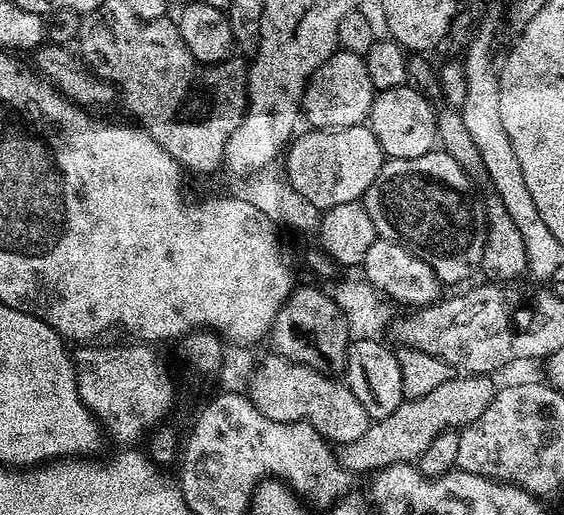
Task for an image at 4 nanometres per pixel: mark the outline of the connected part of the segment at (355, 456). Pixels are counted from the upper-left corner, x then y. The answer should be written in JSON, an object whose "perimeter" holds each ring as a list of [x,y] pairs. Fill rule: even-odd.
{"perimeter":[[[455,375],[423,397],[405,400],[395,412],[372,422],[361,437],[340,444],[336,450],[338,463],[344,470],[356,475],[370,474],[391,464],[420,460],[422,453],[440,432],[472,426],[483,415],[483,409],[491,405],[495,394],[491,380],[489,375]]]}

